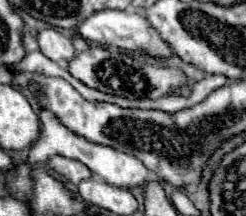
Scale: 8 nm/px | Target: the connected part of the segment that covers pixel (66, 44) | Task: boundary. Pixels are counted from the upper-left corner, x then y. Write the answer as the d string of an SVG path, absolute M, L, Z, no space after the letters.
M46 28L46 30L40 30L38 32L38 46L40 46L40 52L54 60L54 62L68 62L72 56L74 56L74 46L72 46L72 40L68 36L64 36L62 32L54 30L54 28Z

